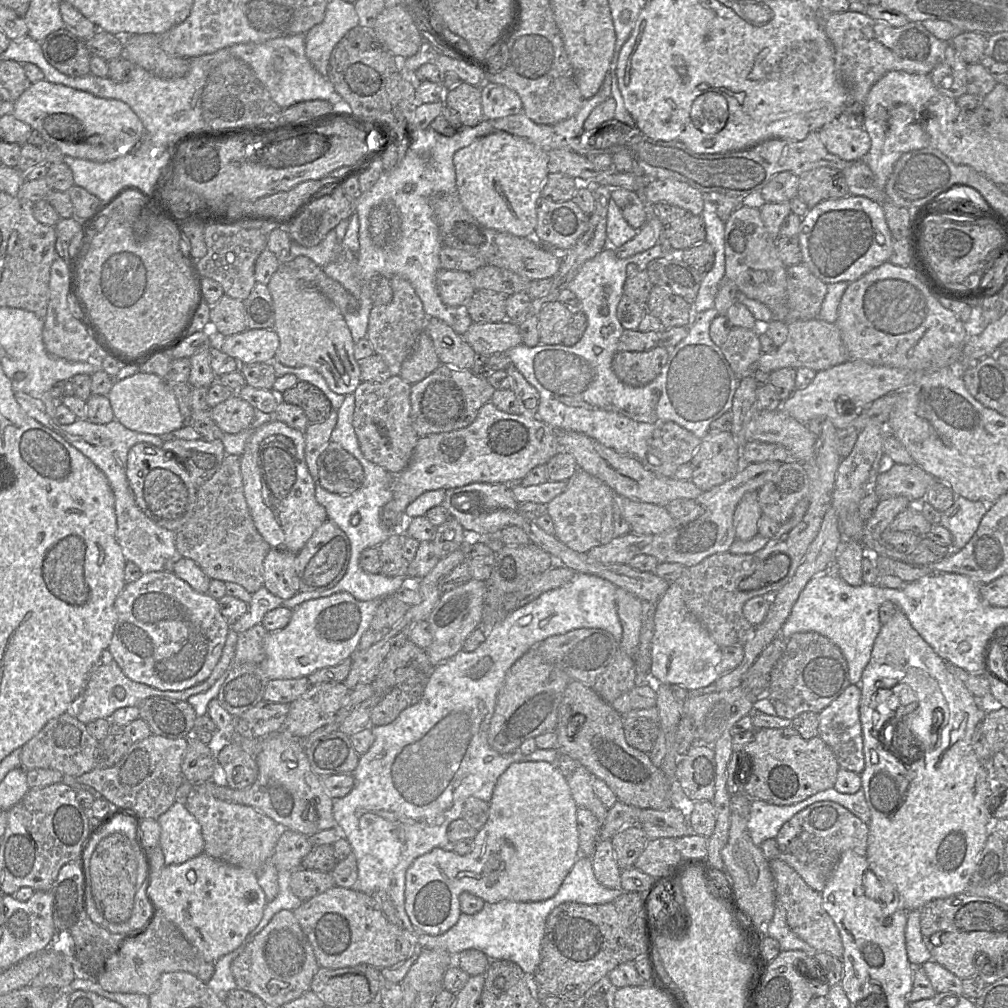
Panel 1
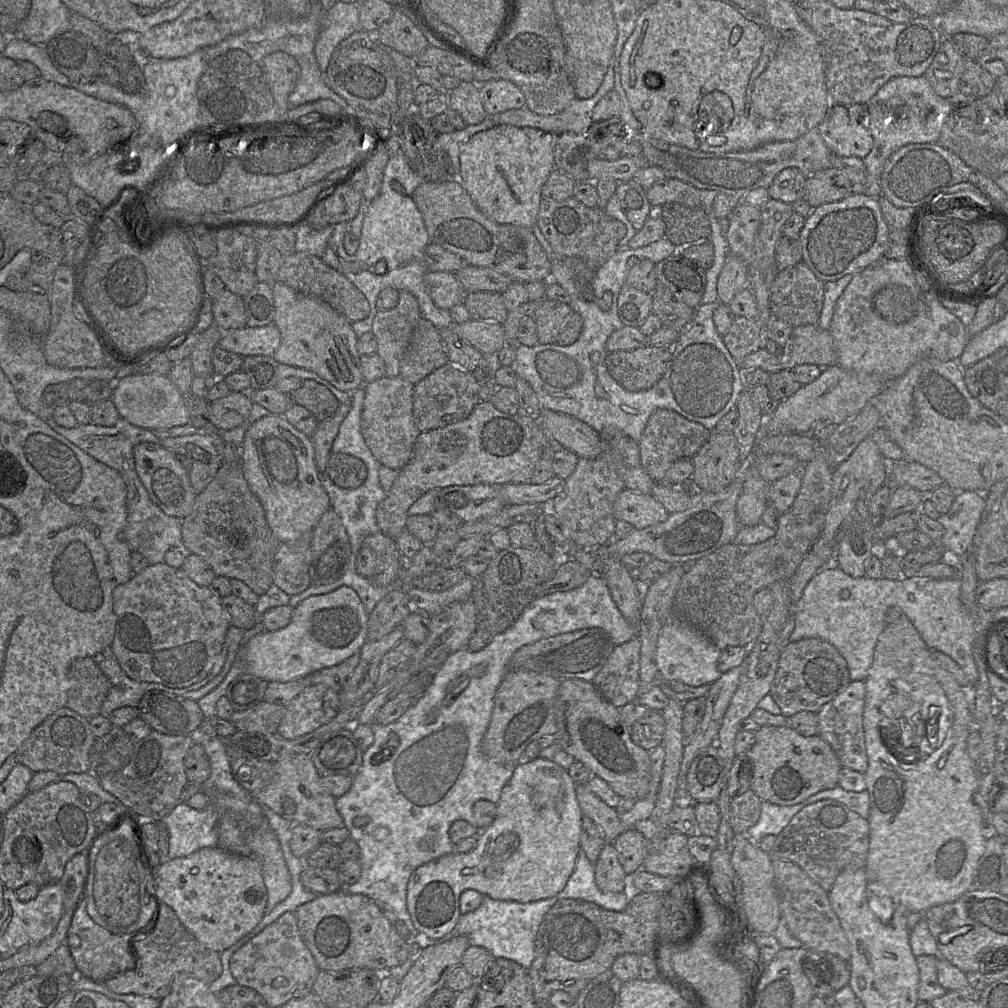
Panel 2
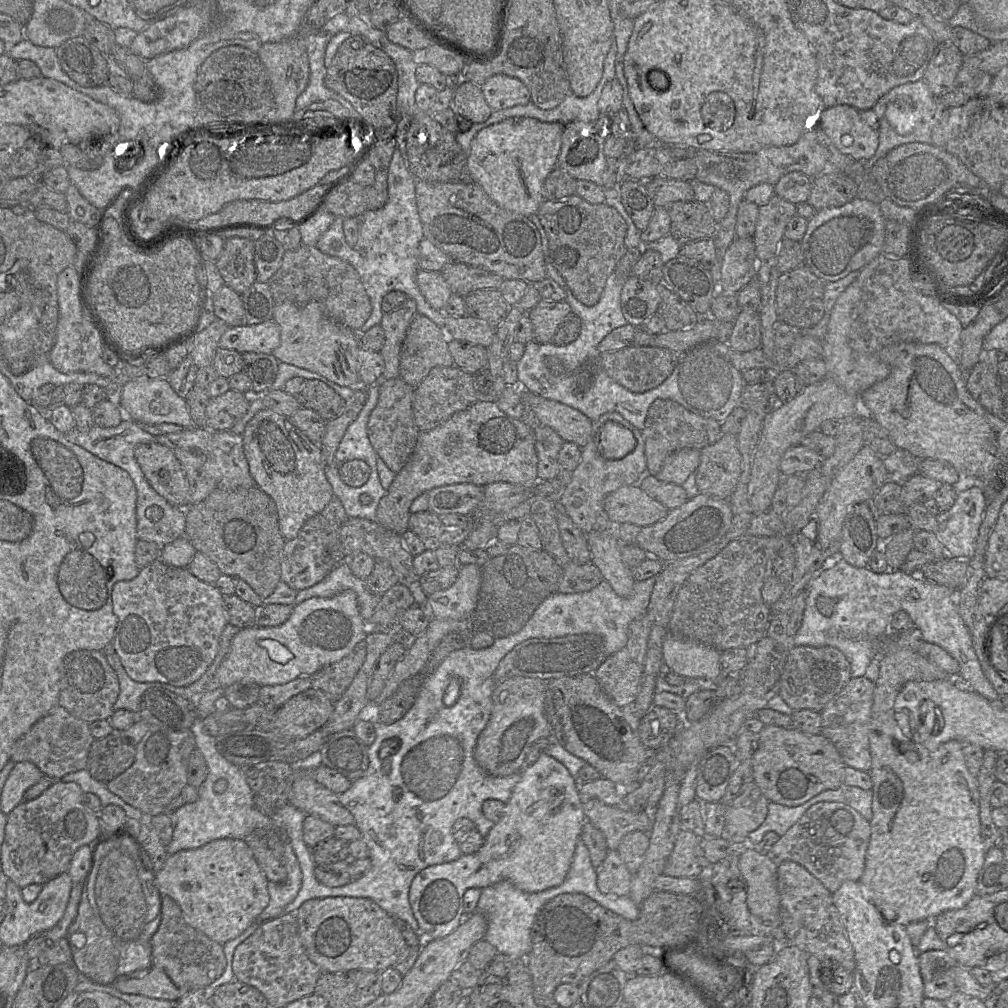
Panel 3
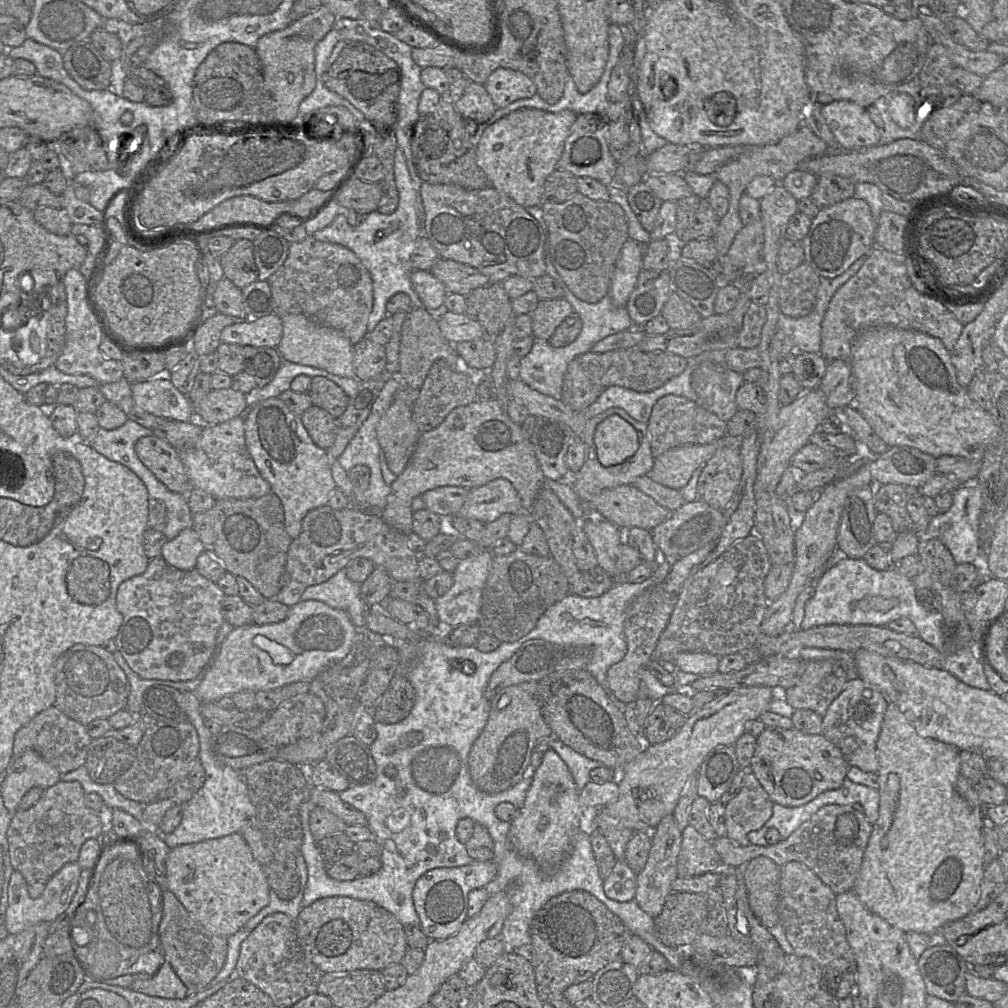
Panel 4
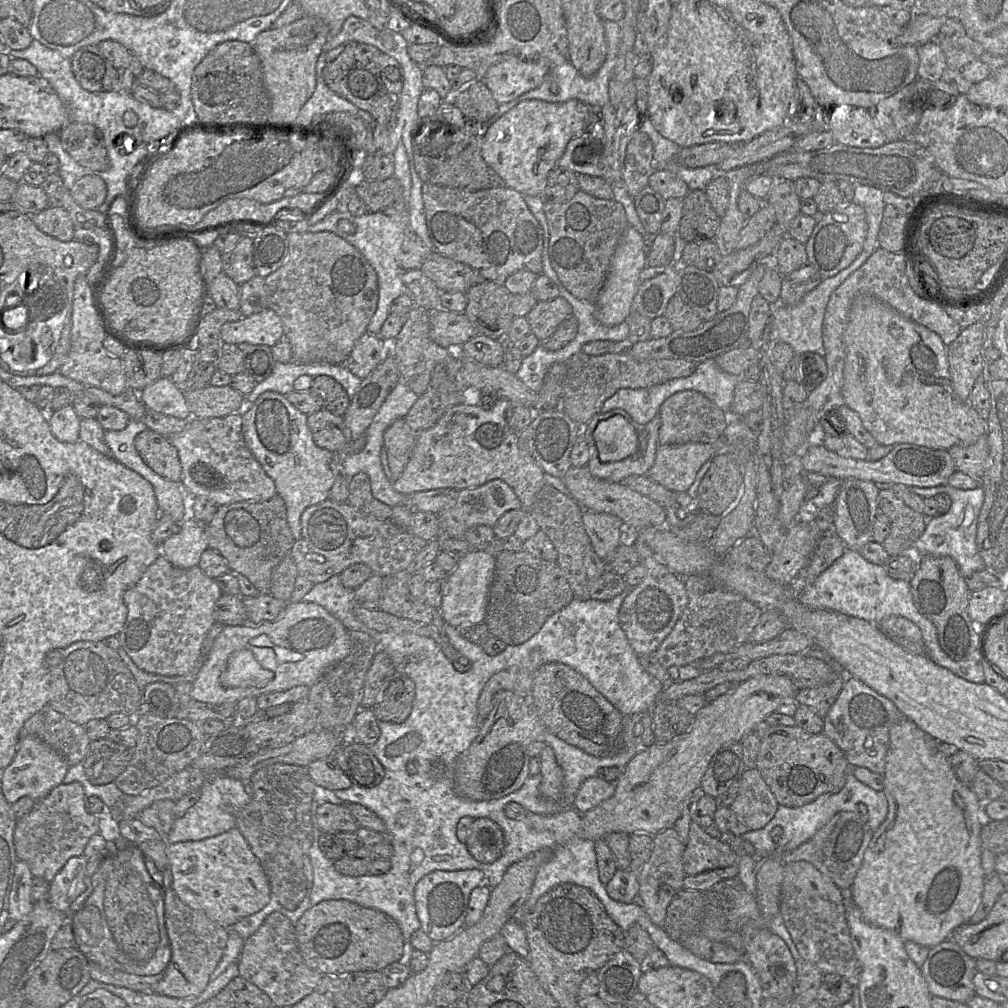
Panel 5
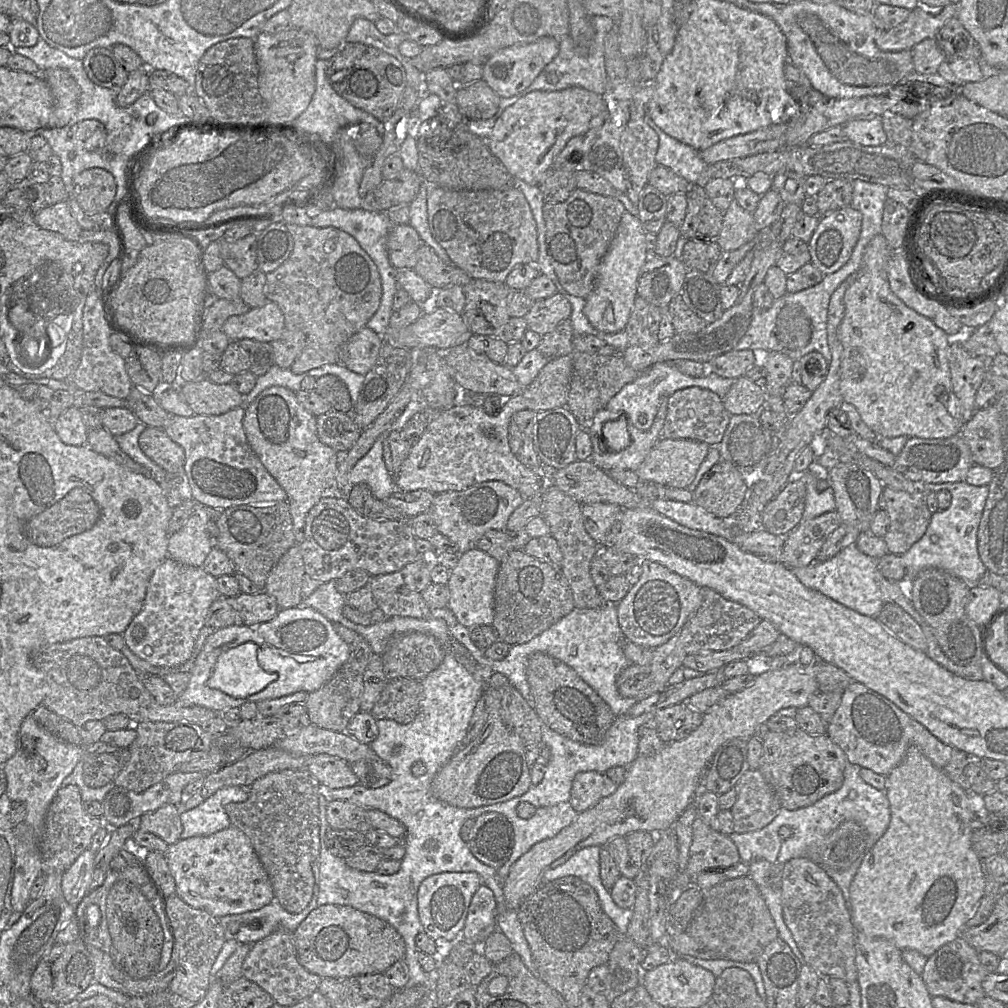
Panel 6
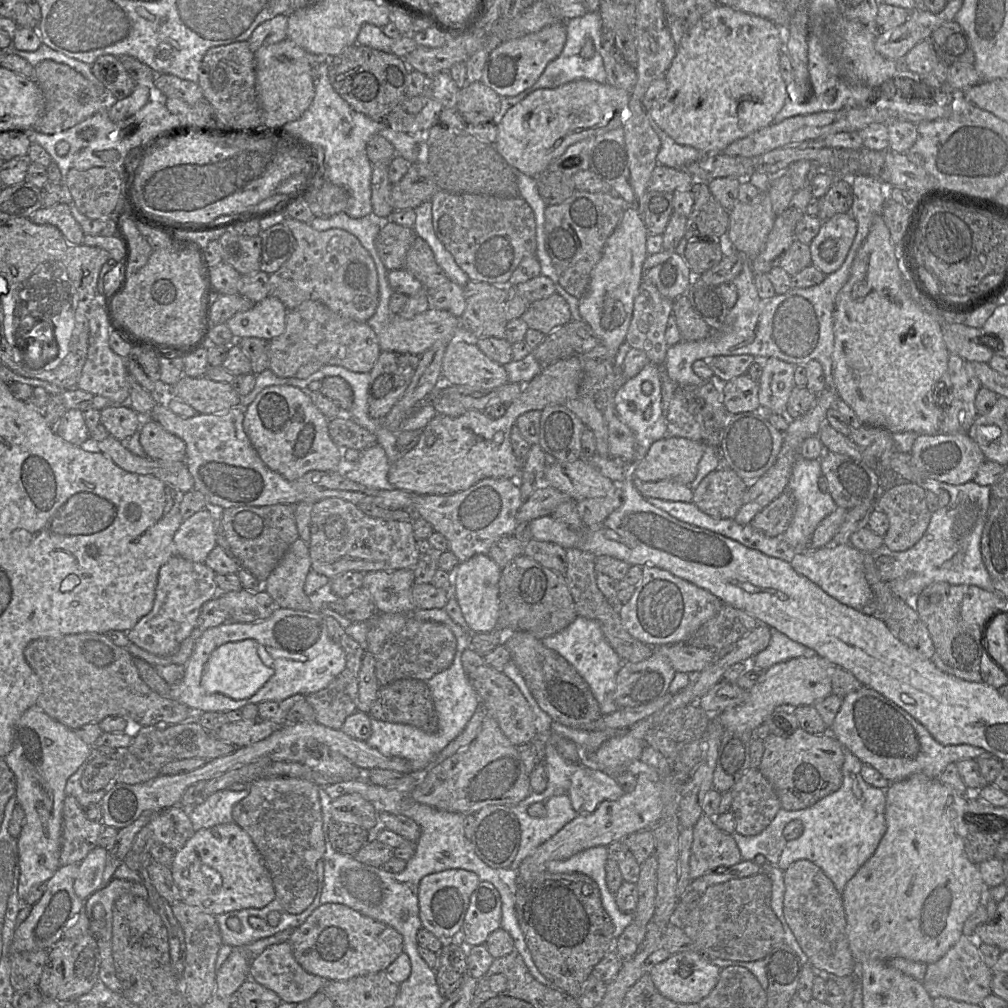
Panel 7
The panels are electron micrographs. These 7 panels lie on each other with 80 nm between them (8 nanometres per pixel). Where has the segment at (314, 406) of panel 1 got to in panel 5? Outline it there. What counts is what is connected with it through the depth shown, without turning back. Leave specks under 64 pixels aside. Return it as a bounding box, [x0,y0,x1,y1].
[309,376,350,416]

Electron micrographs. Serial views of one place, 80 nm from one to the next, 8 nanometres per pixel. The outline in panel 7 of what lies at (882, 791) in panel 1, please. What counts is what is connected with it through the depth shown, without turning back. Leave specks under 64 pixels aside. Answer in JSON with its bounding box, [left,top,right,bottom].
[842,774,986,964]

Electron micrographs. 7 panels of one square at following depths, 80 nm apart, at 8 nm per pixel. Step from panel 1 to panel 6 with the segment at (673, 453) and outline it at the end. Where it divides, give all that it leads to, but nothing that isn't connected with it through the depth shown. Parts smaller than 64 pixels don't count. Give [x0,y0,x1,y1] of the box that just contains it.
[661,387,730,446]

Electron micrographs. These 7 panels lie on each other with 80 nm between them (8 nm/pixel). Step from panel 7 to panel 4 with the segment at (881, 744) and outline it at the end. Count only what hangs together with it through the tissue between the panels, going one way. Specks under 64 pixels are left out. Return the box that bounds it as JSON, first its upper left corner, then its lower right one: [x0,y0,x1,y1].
[821,678,888,773]

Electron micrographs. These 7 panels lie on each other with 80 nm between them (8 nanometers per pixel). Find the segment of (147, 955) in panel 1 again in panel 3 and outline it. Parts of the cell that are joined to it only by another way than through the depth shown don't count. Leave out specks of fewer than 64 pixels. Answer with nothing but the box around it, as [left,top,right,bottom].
[113,895,226,1001]

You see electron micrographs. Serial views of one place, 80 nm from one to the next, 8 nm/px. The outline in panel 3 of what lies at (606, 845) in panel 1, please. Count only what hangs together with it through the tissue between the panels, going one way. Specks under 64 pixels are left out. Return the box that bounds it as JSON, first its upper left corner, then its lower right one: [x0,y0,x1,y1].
[595,849,632,896]

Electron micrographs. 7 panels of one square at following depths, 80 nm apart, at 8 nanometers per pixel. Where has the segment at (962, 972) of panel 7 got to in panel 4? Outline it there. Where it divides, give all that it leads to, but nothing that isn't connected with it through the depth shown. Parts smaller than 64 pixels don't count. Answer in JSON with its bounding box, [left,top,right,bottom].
[918,944,971,1003]

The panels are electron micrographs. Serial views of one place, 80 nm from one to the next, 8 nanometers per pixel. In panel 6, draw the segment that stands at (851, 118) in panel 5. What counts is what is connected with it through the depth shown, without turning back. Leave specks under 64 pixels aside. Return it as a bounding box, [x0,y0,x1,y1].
[842,117,888,147]

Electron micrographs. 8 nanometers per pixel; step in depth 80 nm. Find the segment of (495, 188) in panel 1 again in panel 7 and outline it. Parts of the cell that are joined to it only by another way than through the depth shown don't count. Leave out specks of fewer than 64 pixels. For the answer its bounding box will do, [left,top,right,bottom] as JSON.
[494,79,630,177]

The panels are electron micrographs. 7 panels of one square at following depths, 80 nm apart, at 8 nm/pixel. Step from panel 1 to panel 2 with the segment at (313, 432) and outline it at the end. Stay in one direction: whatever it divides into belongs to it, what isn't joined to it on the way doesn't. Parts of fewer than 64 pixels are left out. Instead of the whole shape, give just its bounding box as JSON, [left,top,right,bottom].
[311,401,351,477]

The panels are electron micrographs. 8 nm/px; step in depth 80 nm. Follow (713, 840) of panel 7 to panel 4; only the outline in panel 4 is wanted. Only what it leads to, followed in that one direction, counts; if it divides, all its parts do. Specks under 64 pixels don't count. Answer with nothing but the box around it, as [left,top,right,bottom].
[677,826,724,877]

